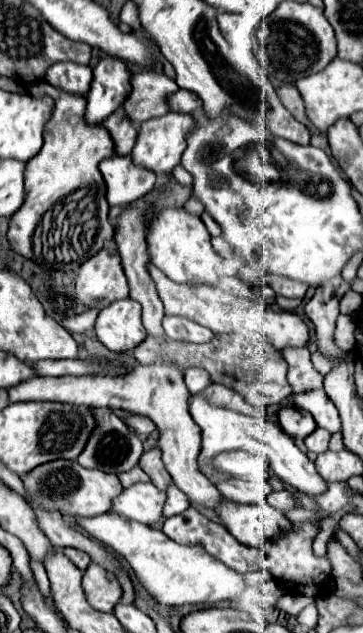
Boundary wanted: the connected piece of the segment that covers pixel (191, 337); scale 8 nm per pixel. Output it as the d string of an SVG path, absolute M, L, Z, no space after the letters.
M166 316L164 318L164 330L166 336L172 340L180 342L194 342L194 344L204 344L214 338L214 332L180 316Z

